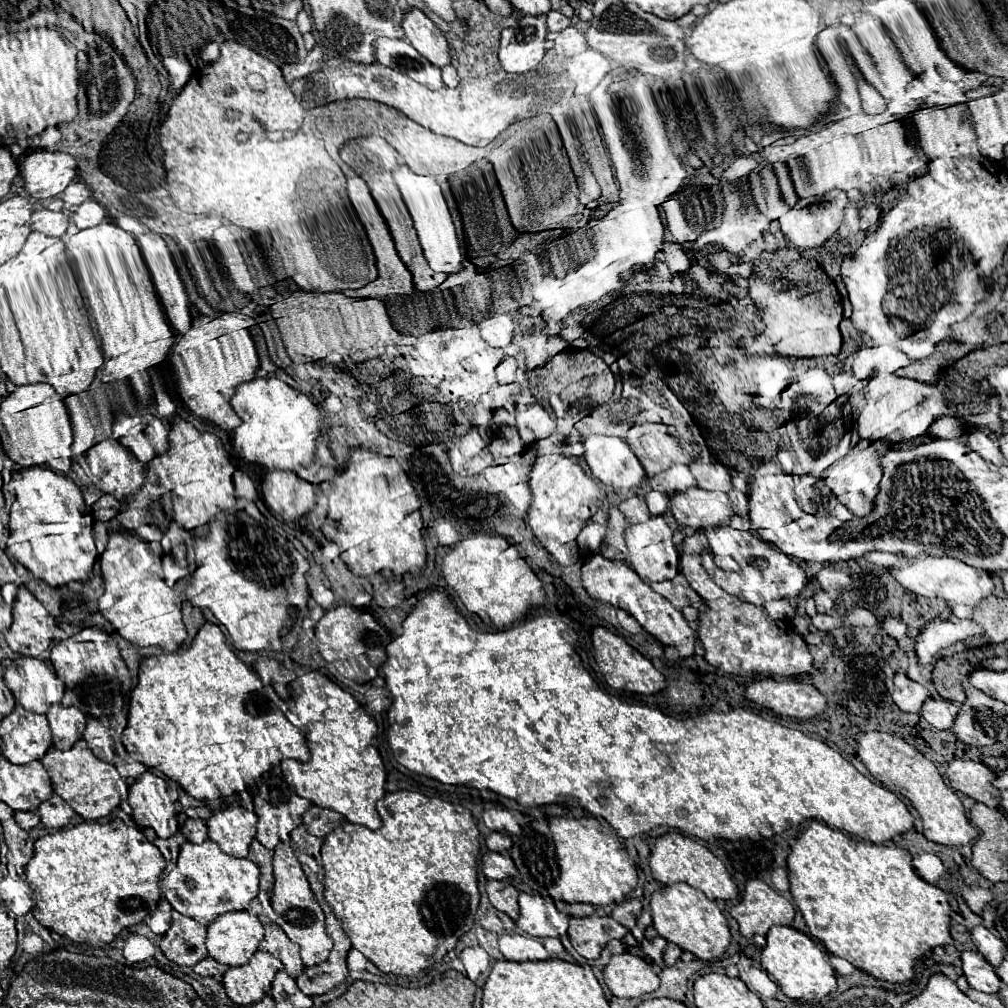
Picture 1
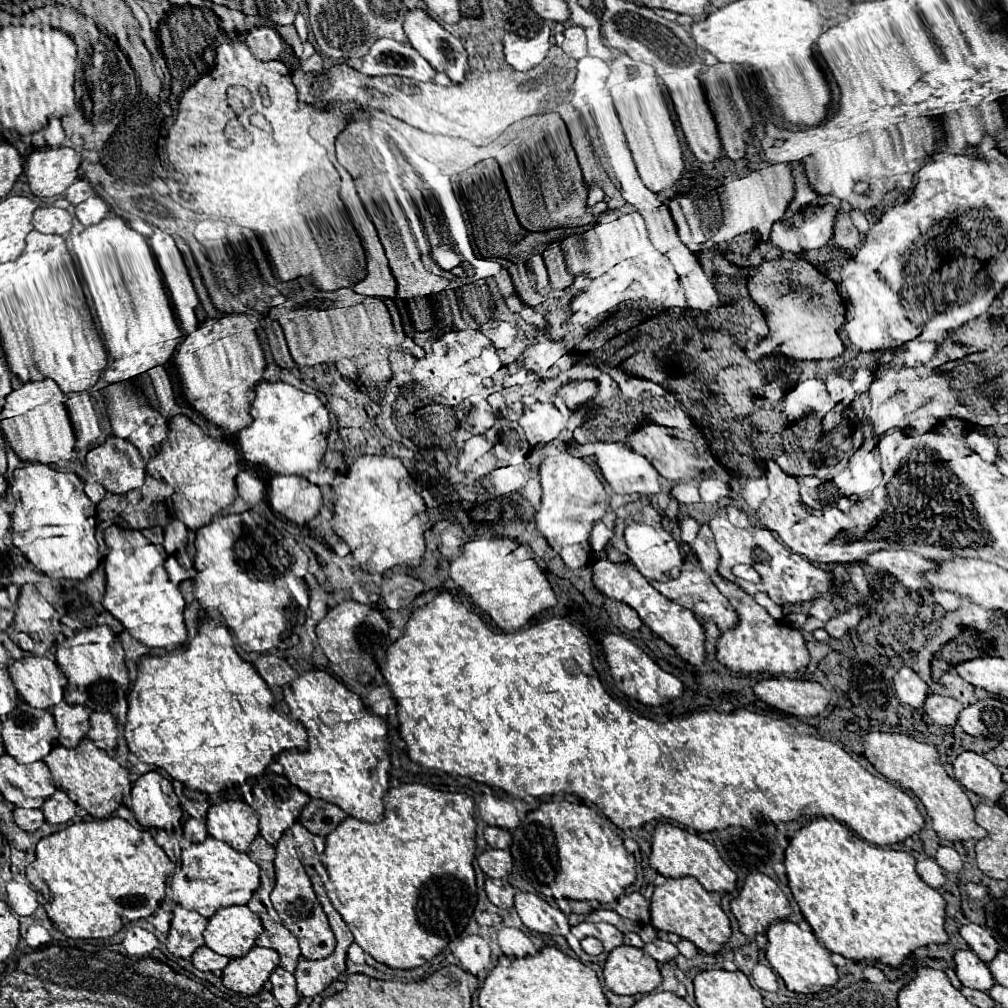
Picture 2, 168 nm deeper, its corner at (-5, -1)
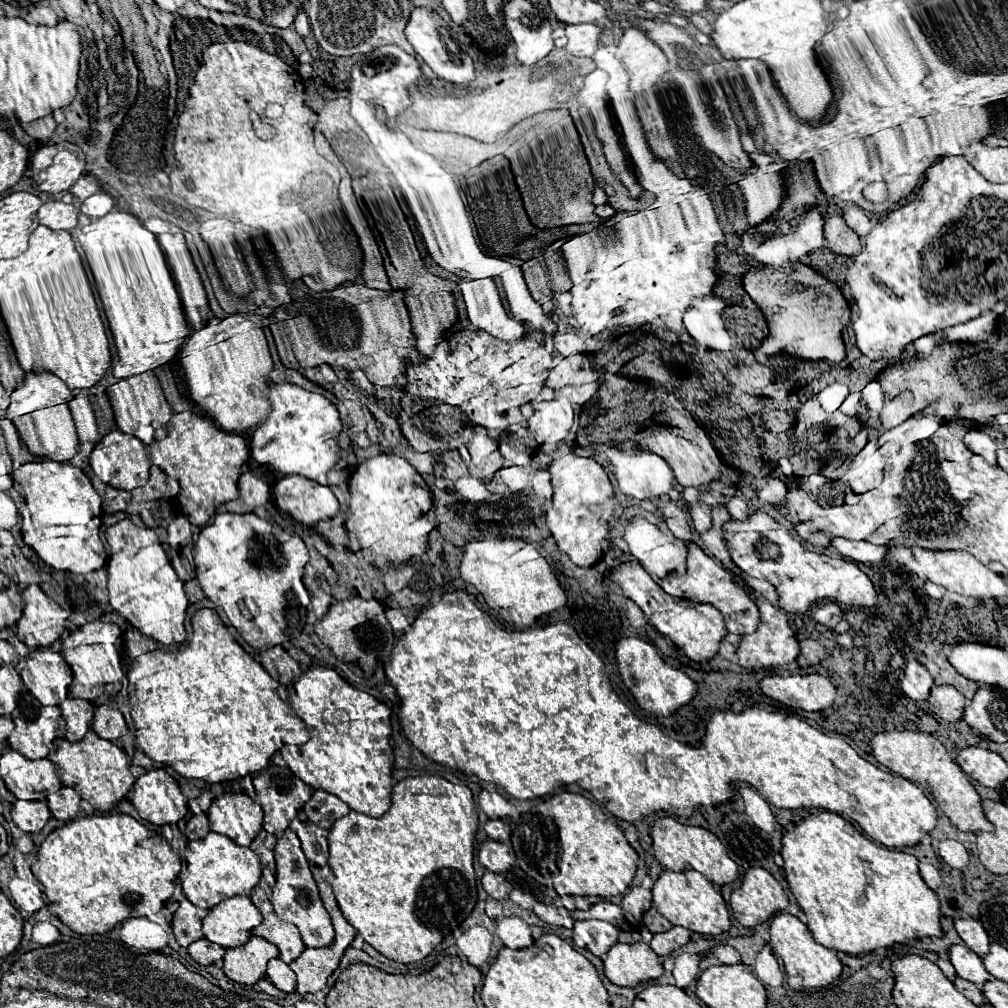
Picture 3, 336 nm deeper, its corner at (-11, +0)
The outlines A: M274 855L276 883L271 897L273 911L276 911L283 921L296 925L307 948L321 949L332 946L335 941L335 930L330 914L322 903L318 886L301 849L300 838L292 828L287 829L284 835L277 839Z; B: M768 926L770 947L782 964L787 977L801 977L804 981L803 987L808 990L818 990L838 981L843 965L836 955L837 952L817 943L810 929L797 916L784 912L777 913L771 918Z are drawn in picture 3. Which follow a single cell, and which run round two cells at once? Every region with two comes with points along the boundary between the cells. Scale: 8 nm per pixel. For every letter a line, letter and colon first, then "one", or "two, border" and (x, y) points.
A: one
B: one

